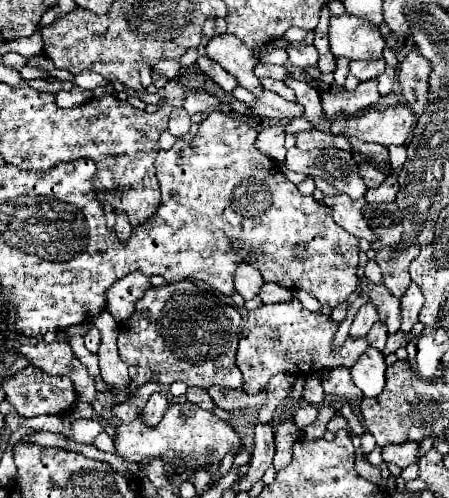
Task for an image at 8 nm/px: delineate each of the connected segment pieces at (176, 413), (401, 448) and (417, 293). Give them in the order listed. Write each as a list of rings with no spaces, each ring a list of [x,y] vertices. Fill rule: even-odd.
[[[191,402],[169,404],[157,426],[147,426],[139,412],[137,418],[131,422],[119,420],[115,432],[117,434],[113,436],[113,444],[115,452],[121,458],[145,464],[151,462],[153,458],[161,458],[165,462],[165,470],[169,472],[169,476],[171,478],[175,476],[181,482],[191,478],[191,468],[195,468],[195,464],[207,464],[205,456],[209,450],[215,452],[215,460],[221,460],[227,452],[237,454],[241,448],[241,438],[229,424],[225,424],[215,414],[201,410],[197,404]]]
[[[415,442],[389,444],[389,446],[381,448],[381,458],[387,464],[397,464],[399,468],[405,468],[405,466],[417,462],[417,448],[419,448],[419,444],[415,444]]]
[[[415,282],[409,284],[407,292],[401,296],[401,330],[409,332],[417,322],[417,314],[423,306],[423,294]]]

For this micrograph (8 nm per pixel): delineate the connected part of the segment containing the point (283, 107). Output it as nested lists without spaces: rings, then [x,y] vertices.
[[[261,90],[261,94],[255,96],[249,110],[257,112],[257,116],[277,118],[277,120],[291,120],[291,118],[299,118],[303,114],[301,104],[287,102],[285,98],[281,98],[279,94],[275,94],[271,90]]]

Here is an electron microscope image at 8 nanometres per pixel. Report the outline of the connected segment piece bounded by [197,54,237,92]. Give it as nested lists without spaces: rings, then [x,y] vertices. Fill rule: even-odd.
[[[199,56],[197,58],[197,66],[207,74],[207,76],[211,76],[225,92],[231,92],[235,86],[237,86],[237,80],[219,64],[219,62],[215,62],[215,60],[211,60],[211,58],[207,58],[207,56]]]

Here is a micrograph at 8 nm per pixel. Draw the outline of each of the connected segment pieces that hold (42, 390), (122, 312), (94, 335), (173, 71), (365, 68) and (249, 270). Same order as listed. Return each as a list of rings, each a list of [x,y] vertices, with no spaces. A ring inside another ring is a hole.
[[[27,366],[21,372],[13,374],[1,388],[5,390],[5,400],[11,402],[21,416],[65,414],[77,400],[76,391],[69,376],[49,376],[35,366]]]
[[[141,272],[127,274],[107,290],[107,310],[113,314],[117,322],[131,318],[135,312],[137,300],[141,300],[149,288],[151,288],[151,282]]]
[[[88,323],[88,330],[85,334],[85,346],[89,352],[97,352],[97,346],[101,342],[101,336],[99,330],[92,324]]]
[[[159,60],[159,62],[153,66],[153,72],[163,74],[163,76],[167,76],[169,80],[171,80],[171,78],[177,78],[179,70],[181,70],[181,66],[179,66],[177,62],[173,62],[173,60]]]
[[[383,58],[351,62],[351,74],[353,74],[357,80],[377,78],[377,76],[381,76],[381,74],[383,74],[383,68],[385,68],[385,60],[383,60]]]
[[[239,264],[237,272],[235,272],[235,290],[245,300],[251,300],[251,298],[259,296],[261,286],[263,286],[263,278],[261,278],[259,270],[253,268],[251,264]]]

